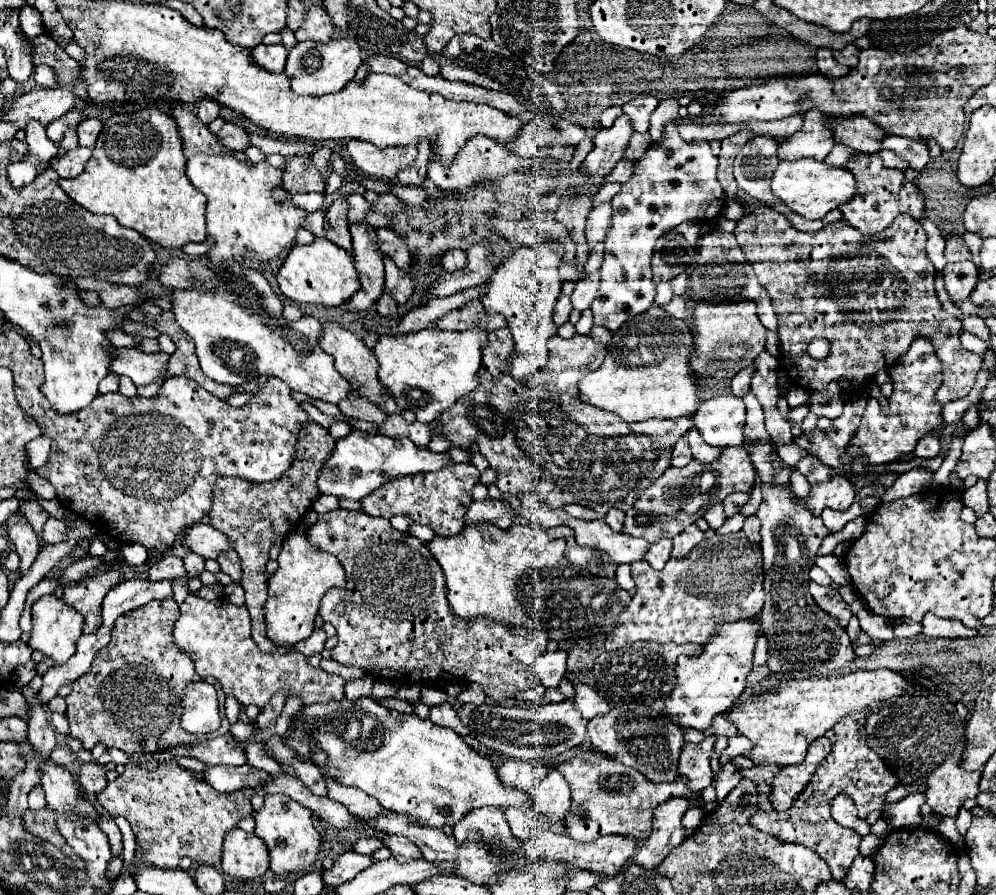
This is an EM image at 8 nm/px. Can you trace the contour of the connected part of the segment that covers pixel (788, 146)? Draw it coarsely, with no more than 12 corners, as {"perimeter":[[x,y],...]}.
{"perimeter":[[819,109],[803,127],[779,143],[777,157],[823,161],[833,147]]}

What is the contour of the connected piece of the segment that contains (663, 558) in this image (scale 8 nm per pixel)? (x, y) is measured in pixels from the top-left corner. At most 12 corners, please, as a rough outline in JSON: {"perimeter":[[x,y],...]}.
{"perimeter":[[673,541],[651,543],[643,559],[653,569],[663,569],[669,561]]}

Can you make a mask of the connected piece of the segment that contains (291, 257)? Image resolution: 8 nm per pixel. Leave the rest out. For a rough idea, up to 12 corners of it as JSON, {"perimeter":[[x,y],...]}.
{"perimeter":[[323,237],[293,245],[283,297],[327,307],[359,291],[351,255]]}

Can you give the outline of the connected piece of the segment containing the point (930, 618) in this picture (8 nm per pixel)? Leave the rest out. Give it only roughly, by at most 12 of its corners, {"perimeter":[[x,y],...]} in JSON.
{"perimeter":[[927,613],[923,633],[931,637],[975,637],[955,619]]}

